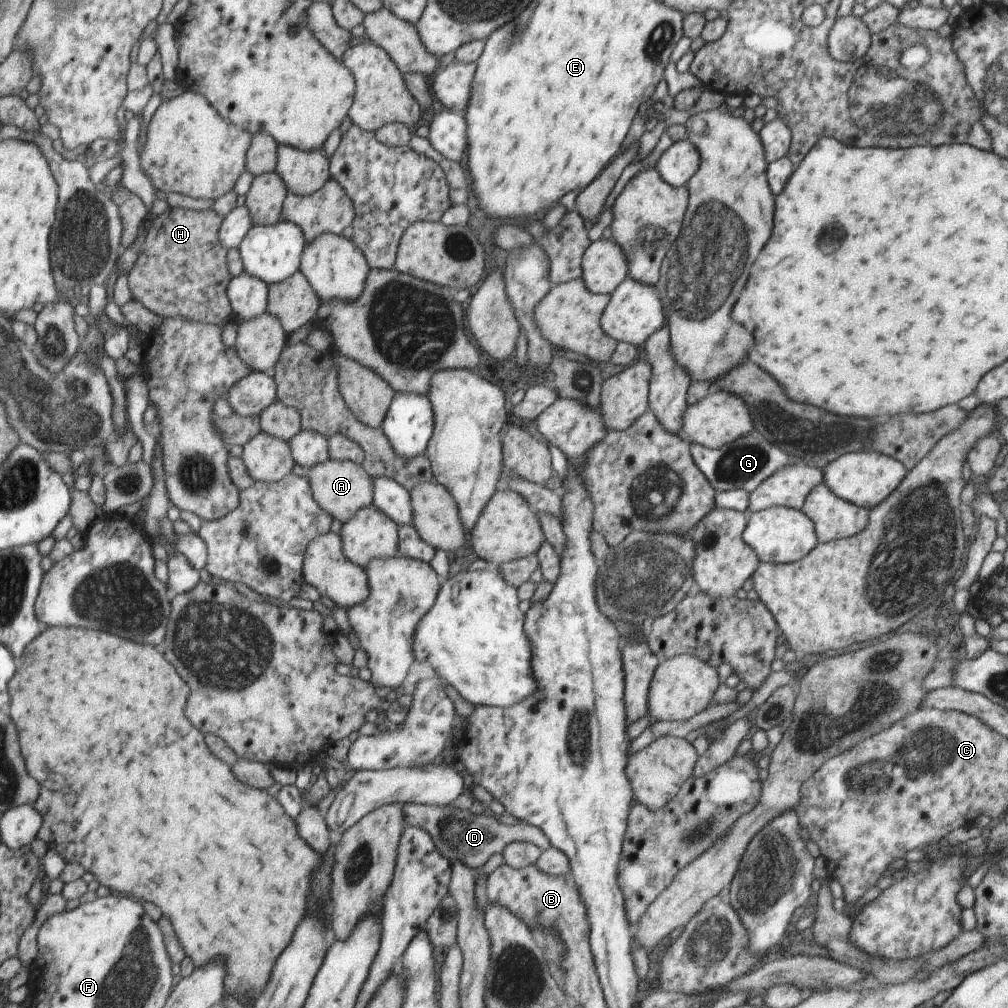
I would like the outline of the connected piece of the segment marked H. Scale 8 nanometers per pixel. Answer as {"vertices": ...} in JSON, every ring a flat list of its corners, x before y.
{"vertices":[[183,207,167,208,152,219,149,230,140,243,142,253,131,269,128,286,131,298,144,304,151,312,169,317,185,317,190,321,213,323,223,326,229,314,234,312,228,295,233,274,228,265,228,252,220,239,223,218,209,208,202,211]]}

